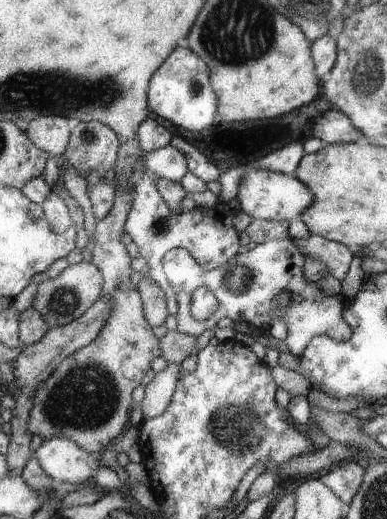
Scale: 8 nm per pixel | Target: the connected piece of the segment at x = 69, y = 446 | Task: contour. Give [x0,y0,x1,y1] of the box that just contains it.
[33,438,101,486]

